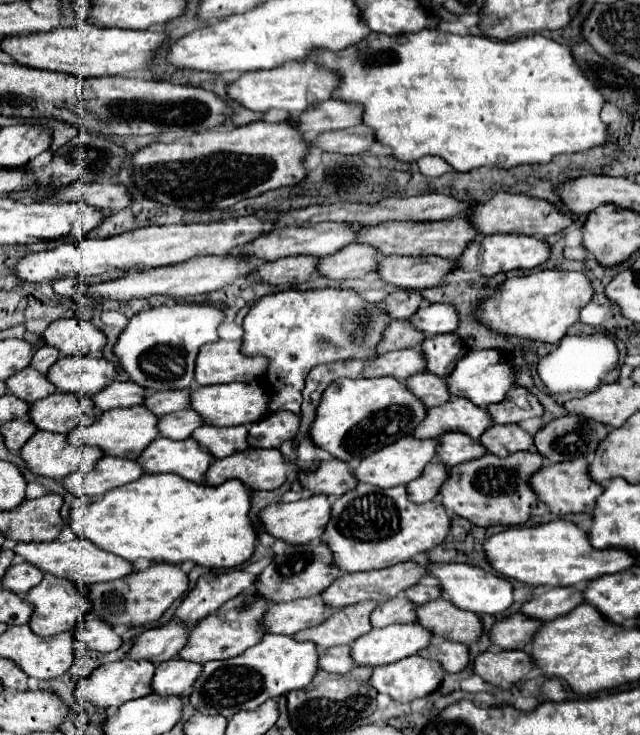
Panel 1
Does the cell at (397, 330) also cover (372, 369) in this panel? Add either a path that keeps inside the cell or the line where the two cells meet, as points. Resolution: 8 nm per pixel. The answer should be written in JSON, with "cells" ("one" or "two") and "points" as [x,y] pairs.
{"cells":"two","points":[[377,355],[383,355],[384,353],[389,353],[390,351],[404,350],[412,347],[420,347]]}

